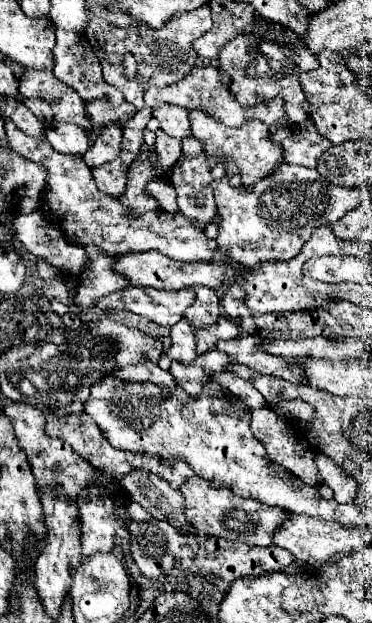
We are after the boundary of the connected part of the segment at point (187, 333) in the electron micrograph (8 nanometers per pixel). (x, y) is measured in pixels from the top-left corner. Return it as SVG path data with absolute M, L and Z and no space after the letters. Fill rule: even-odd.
M181 319L171 327L171 349L167 351L171 359L191 363L195 353L195 337L193 337L193 325L189 319Z

